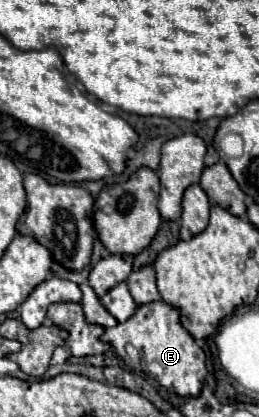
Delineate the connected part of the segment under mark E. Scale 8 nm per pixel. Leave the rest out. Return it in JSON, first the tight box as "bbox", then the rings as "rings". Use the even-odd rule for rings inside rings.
{"bbox":[80,284,206,396],"rings":[[[88,284],[80,286],[82,290],[82,308],[84,308],[84,318],[90,324],[104,326],[102,340],[114,346],[116,354],[126,362],[142,366],[146,374],[156,378],[166,390],[178,394],[178,396],[198,396],[202,390],[202,380],[206,376],[206,354],[202,348],[194,342],[194,338],[186,332],[186,328],[180,324],[180,314],[174,310],[174,306],[166,302],[150,302],[146,306],[138,306],[134,316],[130,316],[124,324],[118,324],[114,316],[106,314],[102,310],[100,298],[90,290]],[[114,326],[114,328],[112,328]]]}

